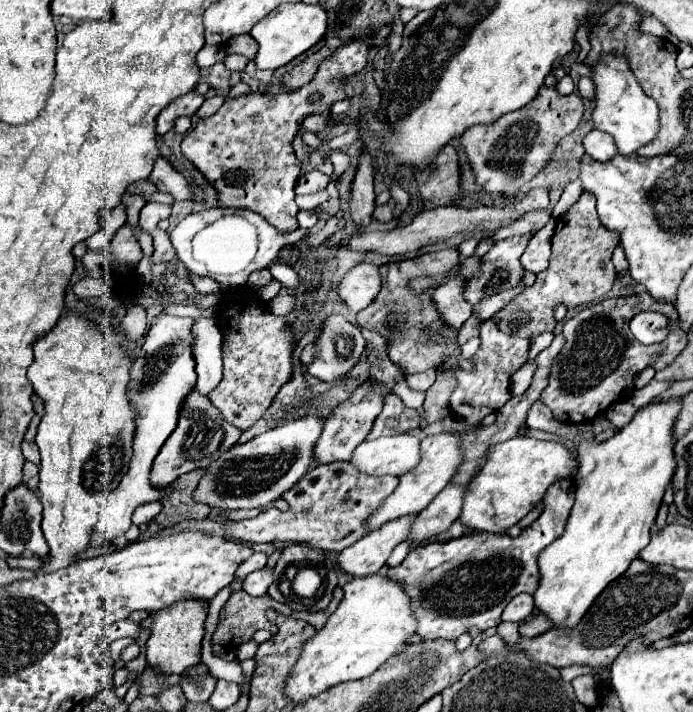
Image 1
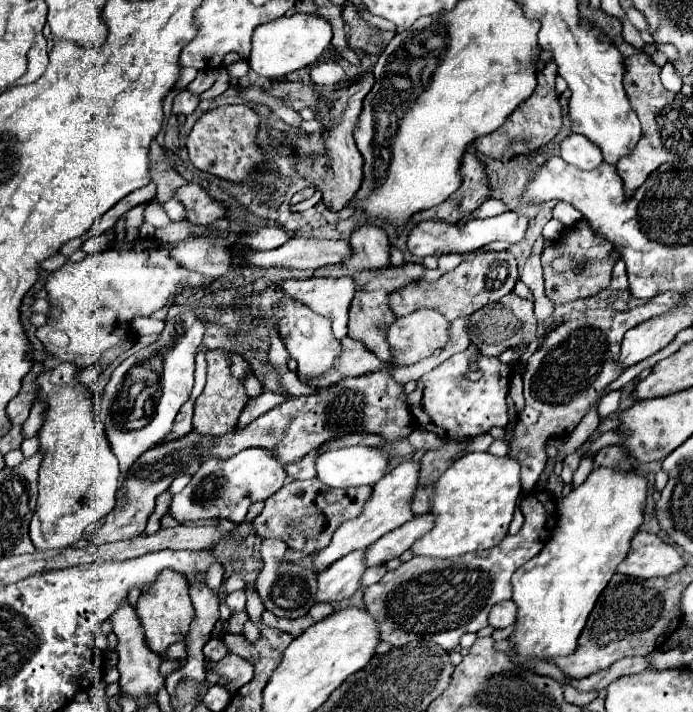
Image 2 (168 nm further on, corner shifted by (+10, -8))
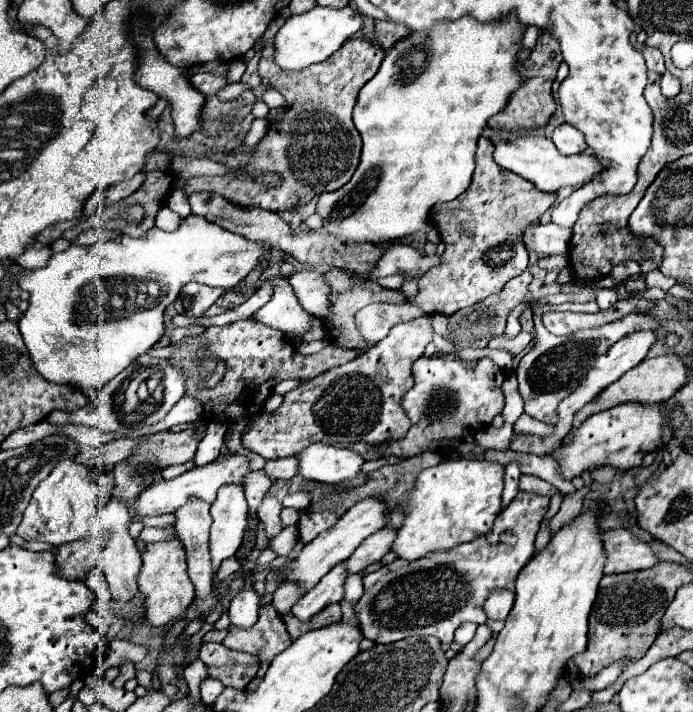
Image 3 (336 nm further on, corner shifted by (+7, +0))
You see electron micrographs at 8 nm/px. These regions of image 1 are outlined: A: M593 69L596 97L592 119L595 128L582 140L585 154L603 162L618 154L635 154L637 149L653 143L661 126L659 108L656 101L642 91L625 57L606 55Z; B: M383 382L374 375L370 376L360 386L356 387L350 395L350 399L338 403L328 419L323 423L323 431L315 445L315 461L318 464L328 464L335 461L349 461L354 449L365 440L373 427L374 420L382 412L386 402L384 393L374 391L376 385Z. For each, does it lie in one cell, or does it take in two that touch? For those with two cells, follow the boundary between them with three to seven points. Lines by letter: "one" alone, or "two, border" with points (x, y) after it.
A: two, border (594, 128), (607, 132), (615, 141), (616, 150), (619, 153)
B: one

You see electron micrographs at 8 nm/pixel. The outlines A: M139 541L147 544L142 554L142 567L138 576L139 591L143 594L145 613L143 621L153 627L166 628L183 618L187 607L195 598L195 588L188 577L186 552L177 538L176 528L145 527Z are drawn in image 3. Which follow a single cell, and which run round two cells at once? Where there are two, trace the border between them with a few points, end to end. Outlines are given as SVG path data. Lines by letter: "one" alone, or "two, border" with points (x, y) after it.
A: two, border (176, 538), (170, 541), (156, 541), (147, 544)

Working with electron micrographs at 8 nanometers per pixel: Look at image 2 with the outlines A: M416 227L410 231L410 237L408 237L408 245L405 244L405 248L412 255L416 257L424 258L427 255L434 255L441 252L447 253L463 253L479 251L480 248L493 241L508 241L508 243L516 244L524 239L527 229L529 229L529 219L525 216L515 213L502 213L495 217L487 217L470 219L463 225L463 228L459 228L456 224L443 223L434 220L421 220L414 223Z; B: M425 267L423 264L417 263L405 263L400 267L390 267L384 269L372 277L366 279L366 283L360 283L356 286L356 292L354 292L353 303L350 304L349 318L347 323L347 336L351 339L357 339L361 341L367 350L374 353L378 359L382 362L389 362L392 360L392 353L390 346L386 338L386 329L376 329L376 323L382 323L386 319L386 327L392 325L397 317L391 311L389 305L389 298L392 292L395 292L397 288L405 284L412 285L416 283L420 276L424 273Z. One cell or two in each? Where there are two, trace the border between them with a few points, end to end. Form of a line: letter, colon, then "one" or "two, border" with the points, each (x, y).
A: one
B: one

